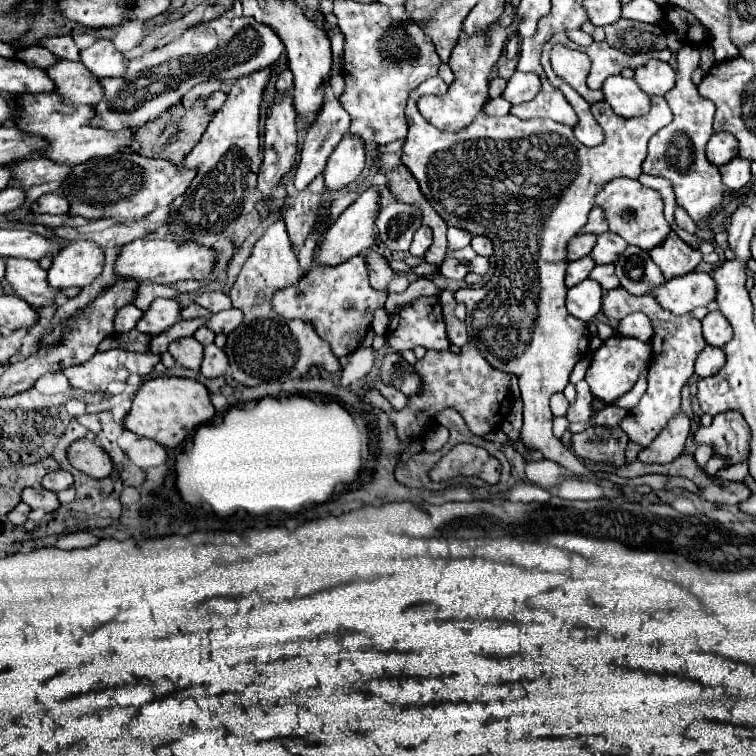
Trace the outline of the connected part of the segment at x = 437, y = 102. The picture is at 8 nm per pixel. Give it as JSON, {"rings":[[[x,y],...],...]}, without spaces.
{"rings":[[[494,22],[474,34],[460,32],[458,44],[454,46],[452,58],[448,62],[456,74],[456,80],[452,82],[446,96],[424,96],[418,102],[418,110],[422,112],[422,116],[440,130],[458,130],[470,124],[478,114],[478,110],[488,100],[488,78],[494,64],[502,56],[506,40],[508,40],[508,28],[502,26],[500,22]]]}

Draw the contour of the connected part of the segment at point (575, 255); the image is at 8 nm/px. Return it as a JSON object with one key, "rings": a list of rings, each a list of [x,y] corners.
{"rings":[[[580,234],[576,238],[572,238],[568,242],[568,248],[566,248],[566,256],[568,260],[578,260],[578,258],[584,258],[590,254],[590,248],[594,248],[594,240],[596,236],[590,236],[590,234]]]}

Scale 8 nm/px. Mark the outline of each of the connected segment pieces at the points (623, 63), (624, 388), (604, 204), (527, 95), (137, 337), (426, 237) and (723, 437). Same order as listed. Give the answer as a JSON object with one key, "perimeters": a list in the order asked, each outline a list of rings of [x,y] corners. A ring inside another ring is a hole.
{"perimeters":[[[[592,42],[588,48],[584,48],[586,54],[592,58],[592,70],[588,76],[590,88],[602,88],[604,80],[612,74],[620,74],[624,68],[638,68],[644,64],[644,56],[628,56],[618,52],[616,48],[610,48],[606,42]]],[[[614,334],[602,342],[598,352],[594,352],[592,364],[586,372],[586,382],[590,384],[590,390],[596,398],[600,398],[606,404],[614,404],[616,398],[626,394],[638,382],[640,374],[648,368],[650,360],[652,360],[652,348],[648,342]]],[[[614,178],[604,184],[596,194],[596,206],[600,206],[606,214],[610,230],[622,236],[628,244],[634,244],[642,250],[652,250],[654,246],[662,244],[662,240],[670,234],[670,226],[664,220],[664,202],[660,194],[652,188],[642,186],[638,180],[632,178]]],[[[514,72],[504,90],[504,98],[512,104],[522,104],[532,100],[542,88],[540,76],[534,72]]],[[[130,330],[128,334],[114,334],[108,336],[106,340],[100,342],[98,350],[106,352],[110,348],[122,348],[122,350],[130,350],[130,352],[148,352],[148,342],[150,342],[150,334],[138,332],[138,330]]],[[[420,226],[414,234],[414,240],[412,240],[412,246],[410,246],[410,252],[414,256],[424,256],[424,252],[430,248],[432,244],[432,230],[428,226]]],[[[728,410],[714,416],[708,428],[700,426],[694,434],[694,440],[698,444],[712,444],[716,454],[726,456],[730,464],[736,464],[748,458],[750,428],[740,412]]]]}

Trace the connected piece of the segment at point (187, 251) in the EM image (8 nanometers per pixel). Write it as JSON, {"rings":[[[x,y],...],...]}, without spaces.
{"rings":[[[134,240],[128,244],[126,250],[118,254],[116,260],[116,274],[122,278],[134,278],[138,282],[152,280],[158,284],[174,284],[178,280],[206,280],[208,274],[212,274],[212,268],[216,264],[216,250],[208,248],[198,242],[184,242],[178,244],[174,240]]]}

